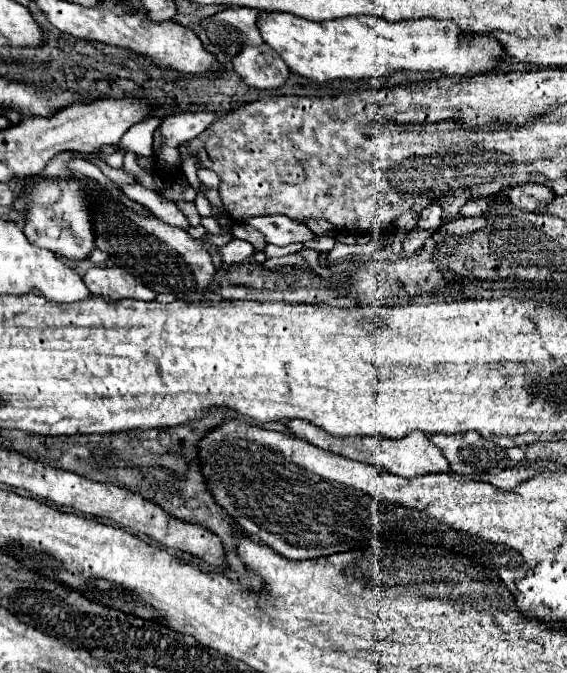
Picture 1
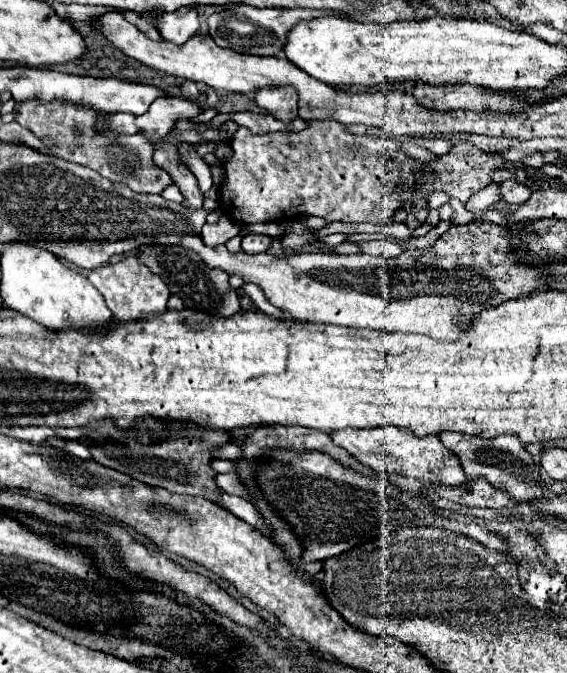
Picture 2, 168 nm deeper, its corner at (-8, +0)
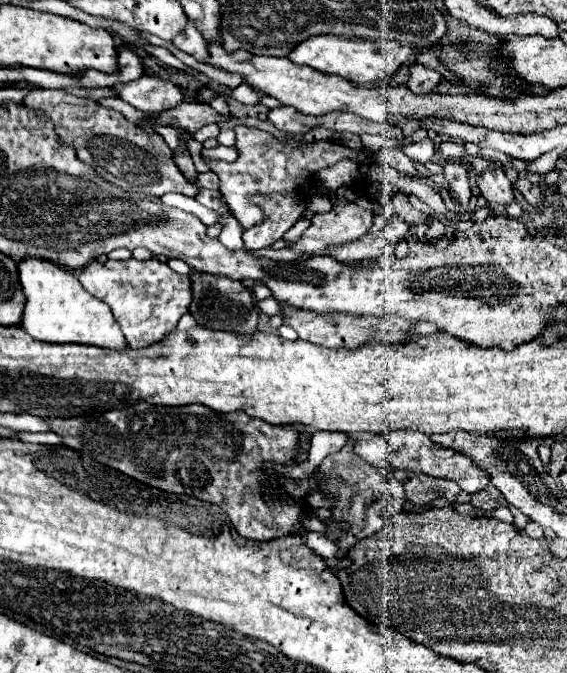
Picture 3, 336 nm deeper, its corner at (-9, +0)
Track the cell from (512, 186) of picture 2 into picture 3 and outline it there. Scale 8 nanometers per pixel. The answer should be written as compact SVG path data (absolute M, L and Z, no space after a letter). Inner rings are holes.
M487 167L487 171L481 175L479 191L489 205L509 205L515 201L513 183L497 167Z

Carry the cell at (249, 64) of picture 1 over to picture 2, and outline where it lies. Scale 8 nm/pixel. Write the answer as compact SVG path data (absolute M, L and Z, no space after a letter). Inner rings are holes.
M260 89L254 101L282 123L292 123L298 117L298 93L294 89Z

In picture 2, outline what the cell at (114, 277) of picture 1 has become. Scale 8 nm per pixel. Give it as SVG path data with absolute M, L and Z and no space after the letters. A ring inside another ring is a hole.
M130 255L126 261L116 265L102 265L98 269L92 269L88 273L88 279L100 291L108 309L114 313L114 319L118 319L120 323L142 321L148 315L164 313L168 297L172 295L168 285L162 281L162 277L146 269L146 265L142 265L136 255Z

